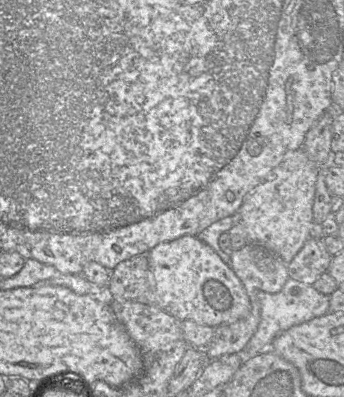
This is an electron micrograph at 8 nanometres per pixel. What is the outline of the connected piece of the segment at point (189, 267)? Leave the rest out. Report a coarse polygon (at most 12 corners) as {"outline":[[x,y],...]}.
{"outline":[[197,236],[148,252],[158,306],[216,328],[250,312],[234,271]]}

